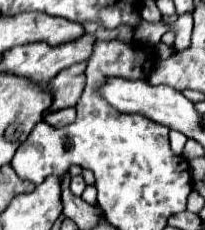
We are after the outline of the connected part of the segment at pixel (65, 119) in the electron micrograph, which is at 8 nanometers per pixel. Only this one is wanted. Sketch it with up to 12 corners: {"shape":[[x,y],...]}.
{"shape":[[65,108],[47,114],[43,120],[55,128],[69,126],[77,110]]}

